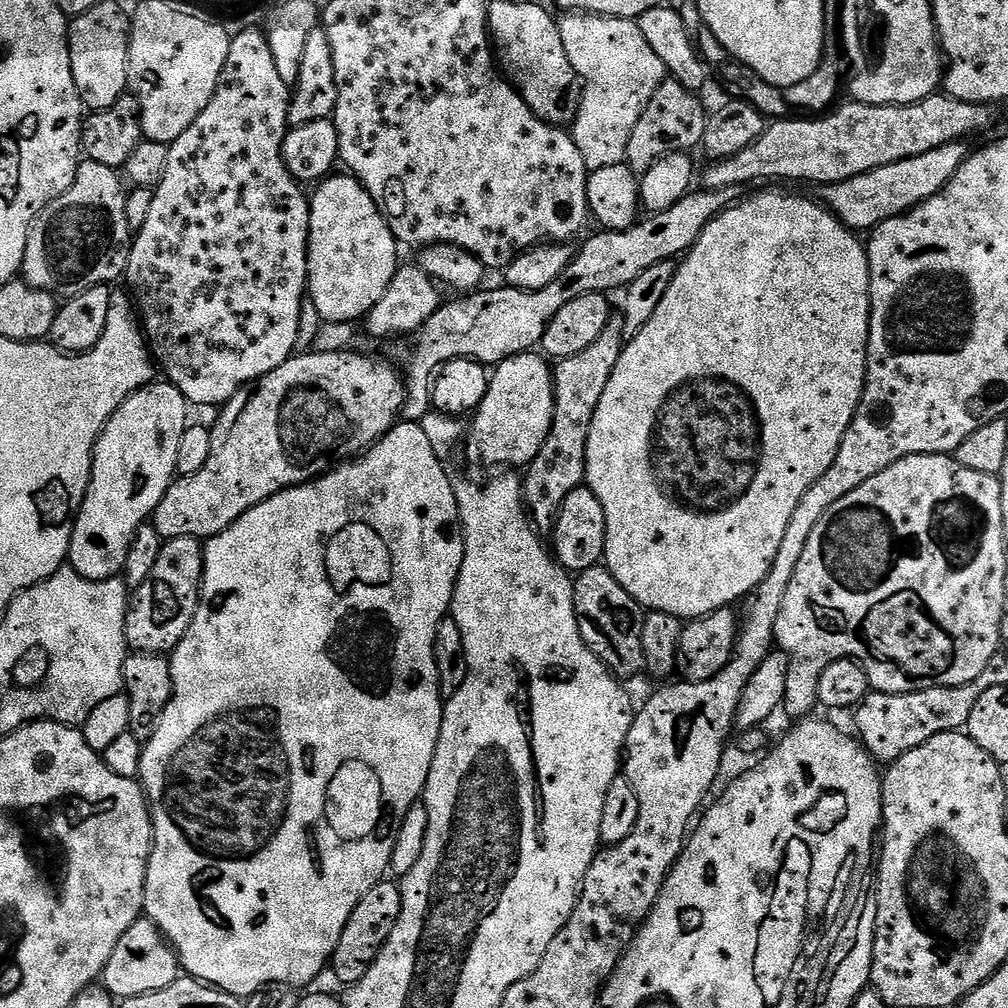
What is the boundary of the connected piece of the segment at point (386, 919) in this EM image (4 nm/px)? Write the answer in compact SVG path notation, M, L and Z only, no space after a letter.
M385 878L362 897L362 902L354 906L354 914L350 914L350 922L346 922L346 930L342 930L342 938L338 938L338 946L330 961L330 972L343 986L351 986L366 978L366 970L374 966L378 954L386 946L390 934L394 934L394 926L398 922L398 914L402 914L402 894L399 883Z

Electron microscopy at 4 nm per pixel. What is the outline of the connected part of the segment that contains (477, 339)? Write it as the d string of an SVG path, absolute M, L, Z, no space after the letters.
M693 190L670 206L670 210L649 215L644 218L648 220L641 219L626 230L593 231L592 237L580 249L575 249L566 270L562 270L550 286L542 286L542 290L527 292L501 286L489 292L477 290L461 295L453 304L441 303L440 309L414 336L416 345L406 371L403 419L419 422L428 415L432 408L432 381L451 360L476 360L485 366L495 366L523 352L533 351L543 341L546 326L550 326L554 314L558 314L566 302L591 292L612 294L615 288L623 290L638 278L638 274L646 274L650 266L683 257L696 245L708 223L733 203L732 196L728 190Z

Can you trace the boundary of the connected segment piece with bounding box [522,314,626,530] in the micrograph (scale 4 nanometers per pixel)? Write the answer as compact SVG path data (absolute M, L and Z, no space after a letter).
M614 314L608 319L606 330L602 330L602 334L598 334L597 340L590 342L586 350L567 356L555 365L552 385L556 405L550 434L542 450L538 450L538 454L532 459L532 463L527 465L522 476L522 495L530 519L537 529L551 529L562 502L566 502L566 494L585 483L586 442L590 438L594 410L598 410L598 402L602 402L606 382L610 382L614 366L618 366L618 358L625 343L624 317Z

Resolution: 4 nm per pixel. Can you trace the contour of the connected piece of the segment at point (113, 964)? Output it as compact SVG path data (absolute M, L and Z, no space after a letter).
M141 918L118 938L118 946L114 946L114 954L110 954L110 962L106 962L102 973L102 986L114 998L121 1001L131 996L150 994L158 990L166 990L174 981L181 979L180 960L172 945L165 940L153 920Z

